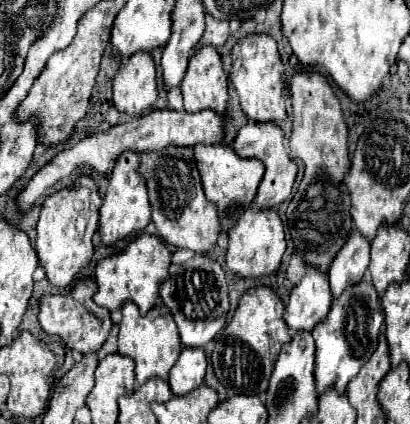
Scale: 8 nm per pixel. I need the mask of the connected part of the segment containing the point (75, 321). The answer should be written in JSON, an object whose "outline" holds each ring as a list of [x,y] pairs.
{"outline":[[[80,280],[68,294],[54,294],[44,296],[40,300],[40,324],[42,330],[48,334],[60,336],[68,348],[74,348],[82,354],[92,354],[102,348],[106,338],[112,330],[110,312],[106,308],[100,308],[92,296],[96,294],[96,282],[94,280]]]}

